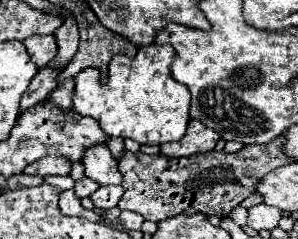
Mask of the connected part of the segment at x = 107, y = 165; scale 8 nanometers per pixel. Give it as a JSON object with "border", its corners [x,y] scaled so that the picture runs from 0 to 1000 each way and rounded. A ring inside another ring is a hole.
{"border":[[[352,603],[299,611],[279,636],[272,686],[285,703],[285,736],[326,753],[332,770],[406,770],[406,728],[393,703],[393,669],[366,636]]]}

